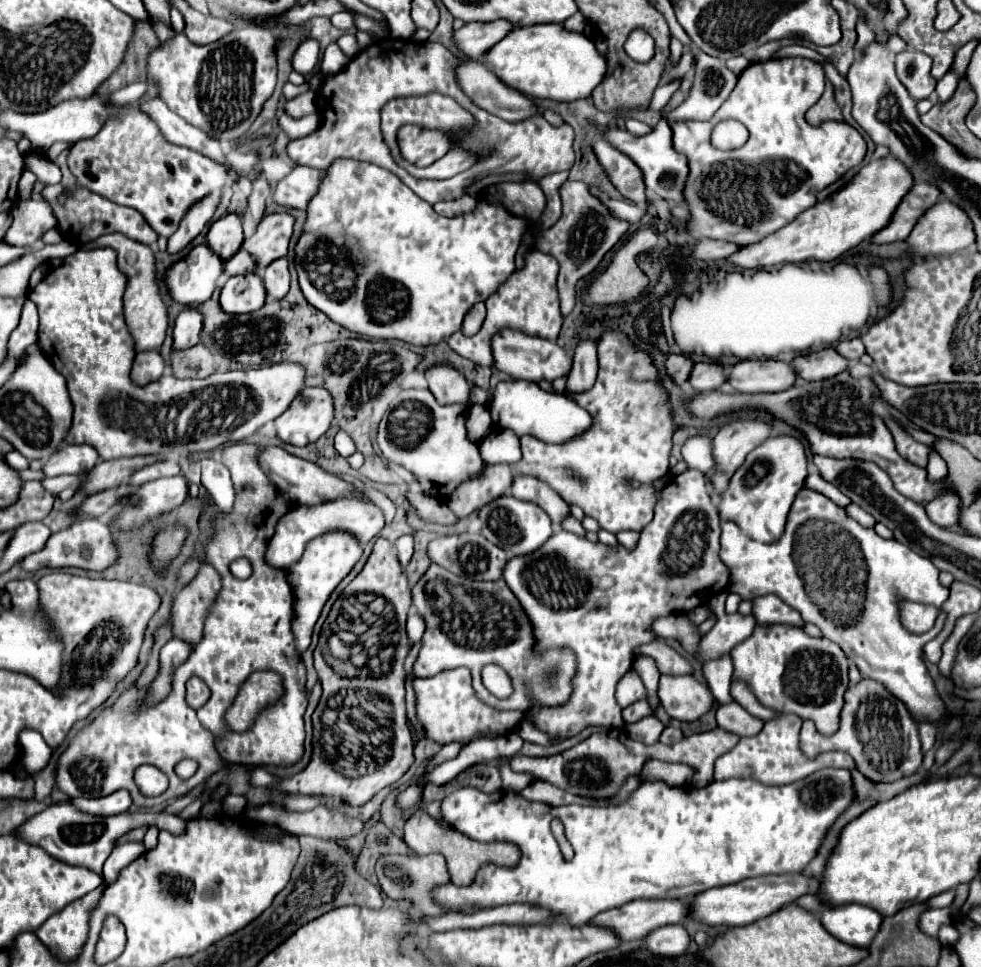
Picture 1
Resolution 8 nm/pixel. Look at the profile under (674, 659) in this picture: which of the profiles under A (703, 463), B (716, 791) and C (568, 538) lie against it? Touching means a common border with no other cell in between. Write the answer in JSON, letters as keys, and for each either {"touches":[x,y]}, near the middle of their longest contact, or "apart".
{"A":"apart","B":"apart","C":{"touches":[642,645]}}

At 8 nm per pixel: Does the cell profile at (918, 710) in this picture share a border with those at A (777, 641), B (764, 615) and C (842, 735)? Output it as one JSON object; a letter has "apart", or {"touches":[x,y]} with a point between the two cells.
{"A":{"touches":[838,646]},"B":{"touches":[782,600]},"C":{"touches":[894,696]}}

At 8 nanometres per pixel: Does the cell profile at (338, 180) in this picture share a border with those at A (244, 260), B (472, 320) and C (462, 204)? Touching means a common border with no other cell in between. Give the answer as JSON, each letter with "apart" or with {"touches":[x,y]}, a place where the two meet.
{"A":"apart","B":{"touches":[467,313]},"C":{"touches":[455,216]}}

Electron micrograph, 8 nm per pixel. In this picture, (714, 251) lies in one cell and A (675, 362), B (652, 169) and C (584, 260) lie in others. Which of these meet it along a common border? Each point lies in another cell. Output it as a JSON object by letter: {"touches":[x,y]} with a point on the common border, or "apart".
{"A":"apart","B":"apart","C":"apart"}

